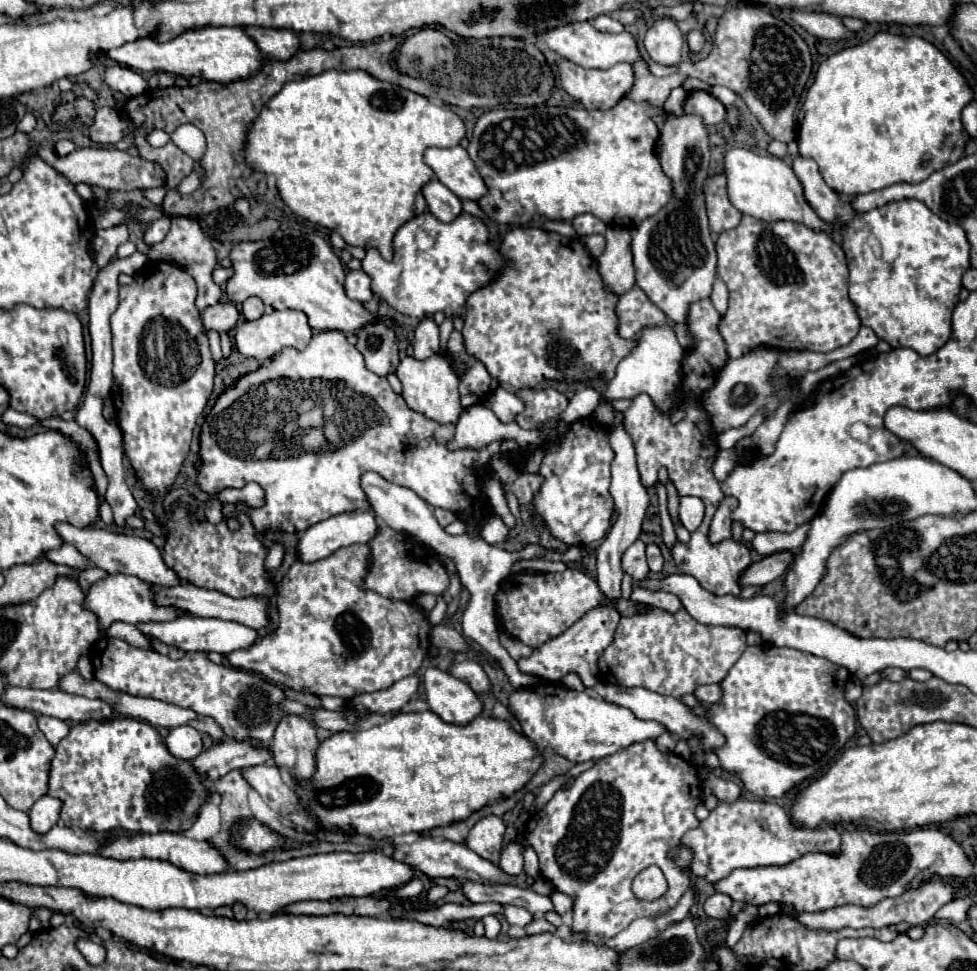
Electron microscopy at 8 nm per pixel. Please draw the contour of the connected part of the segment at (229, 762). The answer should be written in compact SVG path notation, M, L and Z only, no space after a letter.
M226 740L194 758L194 768L208 780L216 780L234 768L244 770L250 766L258 766L268 758L268 754L268 750L258 748L254 742Z

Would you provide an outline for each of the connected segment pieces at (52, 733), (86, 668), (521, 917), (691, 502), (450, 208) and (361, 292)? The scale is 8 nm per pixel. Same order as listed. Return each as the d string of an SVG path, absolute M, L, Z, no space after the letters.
M38 716L38 728L52 746L56 746L68 734L68 724L52 716Z
M82 656L82 658L80 658L77 670L86 680L92 680L94 678L94 669L88 656Z
M502 906L502 908L504 908L504 916L506 916L508 924L526 926L532 920L532 914L524 908L518 908L518 906Z
M680 496L680 520L684 524L684 528L688 528L690 532L694 532L704 516L704 502L696 496Z
M432 178L424 186L424 198L428 204L428 210L440 220L440 222L454 222L464 210L458 196L454 196L442 182Z
M350 270L344 280L346 294L352 300L358 300L362 304L372 300L372 290L370 290L370 276L362 270Z

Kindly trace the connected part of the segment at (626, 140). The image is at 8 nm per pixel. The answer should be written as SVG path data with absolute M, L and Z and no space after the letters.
M622 98L610 110L554 106L490 110L478 118L468 146L472 162L490 188L478 204L490 220L508 226L526 226L536 212L550 220L572 220L578 214L590 212L610 226L636 228L674 198L672 180L664 174L654 152L656 138L658 128L650 118L650 106L628 98Z

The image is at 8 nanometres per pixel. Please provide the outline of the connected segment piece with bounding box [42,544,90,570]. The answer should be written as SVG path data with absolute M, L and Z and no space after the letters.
M62 544L62 548L46 552L42 558L52 560L56 564L66 564L66 566L72 566L72 568L80 568L80 570L86 570L90 566L90 560L84 554L80 554L72 544Z

